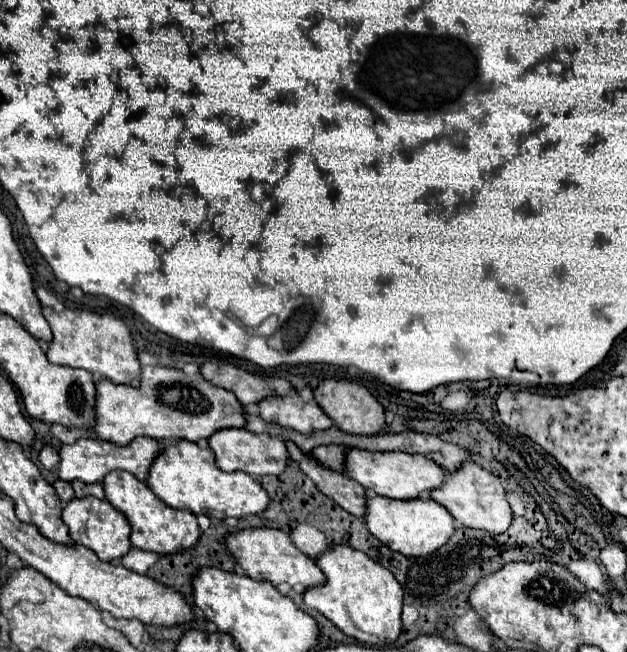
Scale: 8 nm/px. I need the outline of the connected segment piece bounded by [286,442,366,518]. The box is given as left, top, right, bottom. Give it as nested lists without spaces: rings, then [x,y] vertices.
[[[286,442],[286,446],[288,446],[290,460],[298,464],[302,474],[308,476],[322,494],[332,498],[338,506],[352,512],[354,516],[364,518],[366,490],[360,484],[348,480],[344,474],[338,474],[330,468],[324,468],[316,458],[312,458],[310,454],[304,454],[296,444]]]

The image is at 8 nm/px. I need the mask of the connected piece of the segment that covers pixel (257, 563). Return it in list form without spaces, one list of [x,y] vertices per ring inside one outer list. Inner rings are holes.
[[[244,528],[234,534],[228,534],[224,538],[226,550],[234,556],[234,560],[242,566],[242,570],[252,578],[252,580],[270,580],[274,586],[280,582],[288,582],[290,586],[318,586],[324,582],[324,572],[316,566],[312,558],[302,554],[292,540],[288,538],[286,532],[276,530],[276,528]]]

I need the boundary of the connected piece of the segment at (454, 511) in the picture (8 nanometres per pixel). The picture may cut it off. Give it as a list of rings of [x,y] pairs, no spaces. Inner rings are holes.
[[[462,462],[454,472],[448,472],[444,484],[432,490],[430,498],[442,504],[452,514],[458,526],[468,526],[468,528],[500,534],[500,532],[506,532],[512,522],[512,510],[506,500],[506,490],[500,478],[484,470],[476,462]]]

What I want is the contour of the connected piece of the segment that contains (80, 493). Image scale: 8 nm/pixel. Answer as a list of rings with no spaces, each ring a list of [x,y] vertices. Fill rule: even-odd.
[[[72,482],[72,488],[76,492],[76,498],[84,498],[84,496],[96,496],[96,498],[104,498],[104,488],[102,482],[98,484],[82,484],[82,482]]]

